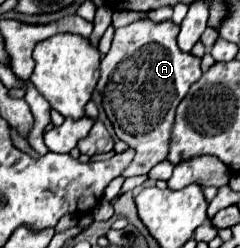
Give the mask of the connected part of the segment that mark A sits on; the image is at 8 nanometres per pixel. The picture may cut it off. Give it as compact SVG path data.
M140 19L114 31L112 47L102 59L102 75L96 89L102 95L104 111L116 131L116 137L136 151L136 157L122 173L124 179L146 175L156 163L166 159L174 111L190 85L202 75L200 59L190 53L182 53L176 47L176 35L178 27L172 21L152 23L148 19Z

